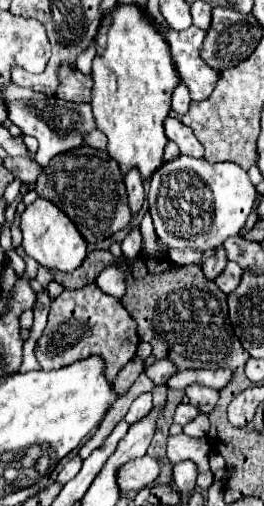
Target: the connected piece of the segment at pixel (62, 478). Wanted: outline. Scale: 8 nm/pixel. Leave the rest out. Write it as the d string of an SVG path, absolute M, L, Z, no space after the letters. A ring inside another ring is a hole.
M79 456L71 458L71 460L65 464L65 468L59 472L57 480L59 480L61 484L67 484L71 478L75 478L75 476L77 476L77 472L81 470L81 464L83 464L83 460L81 460Z

